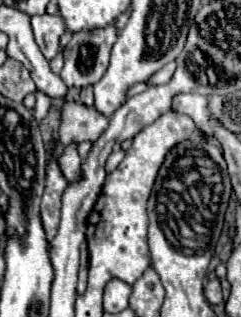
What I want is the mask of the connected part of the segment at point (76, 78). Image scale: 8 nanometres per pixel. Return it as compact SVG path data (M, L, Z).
M115 24L91 32L75 32L63 56L65 66L61 78L67 86L83 88L101 80L109 66L113 42L117 40Z

